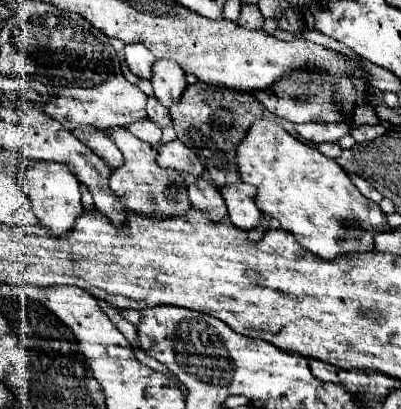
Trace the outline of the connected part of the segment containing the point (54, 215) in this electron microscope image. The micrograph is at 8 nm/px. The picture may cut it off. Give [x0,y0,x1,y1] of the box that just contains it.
[19,160,83,236]

